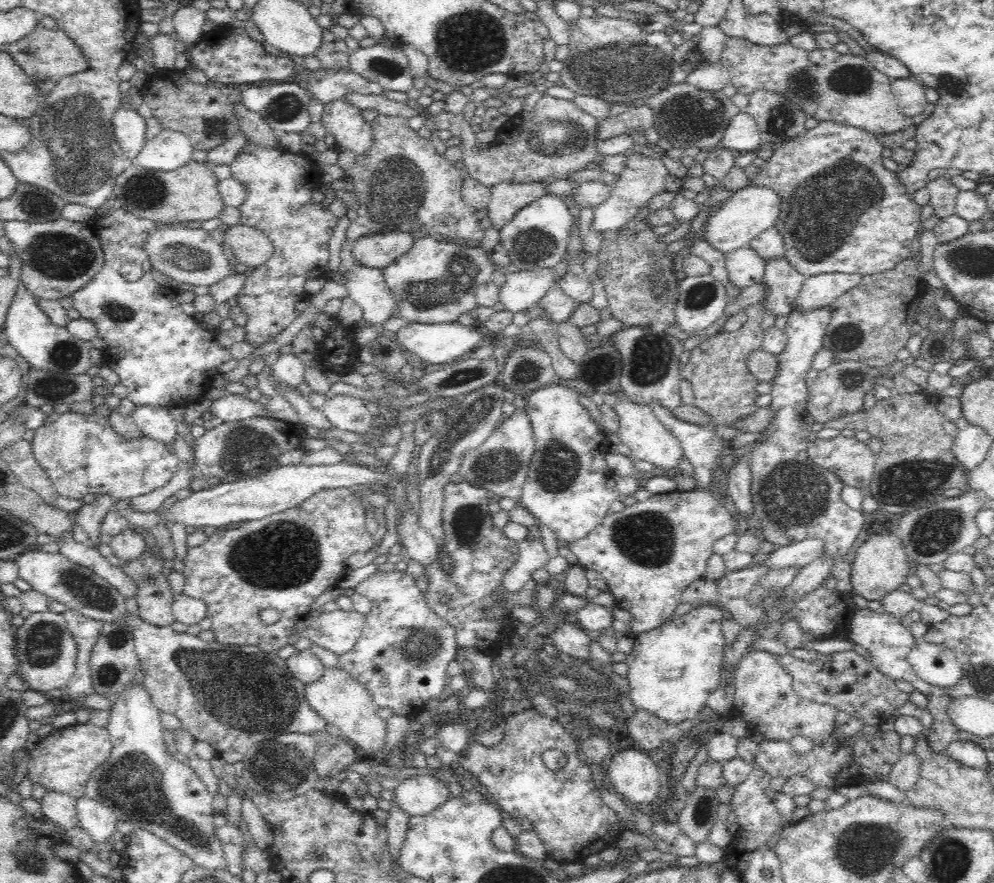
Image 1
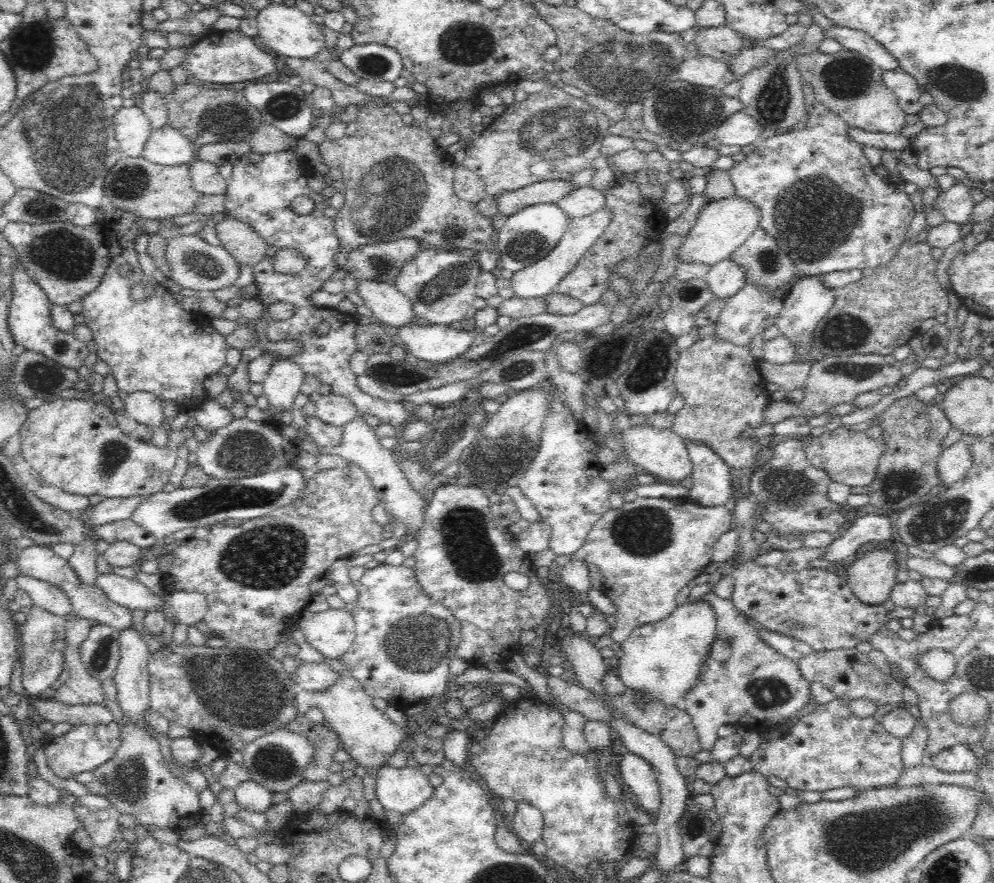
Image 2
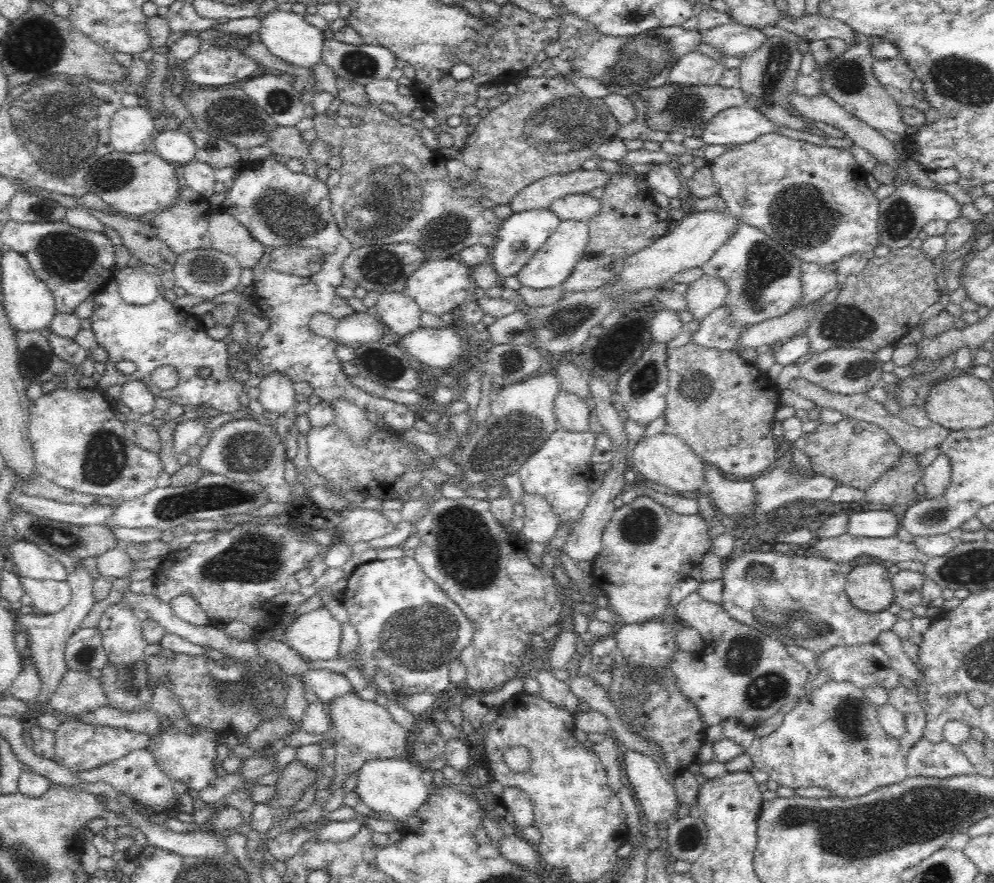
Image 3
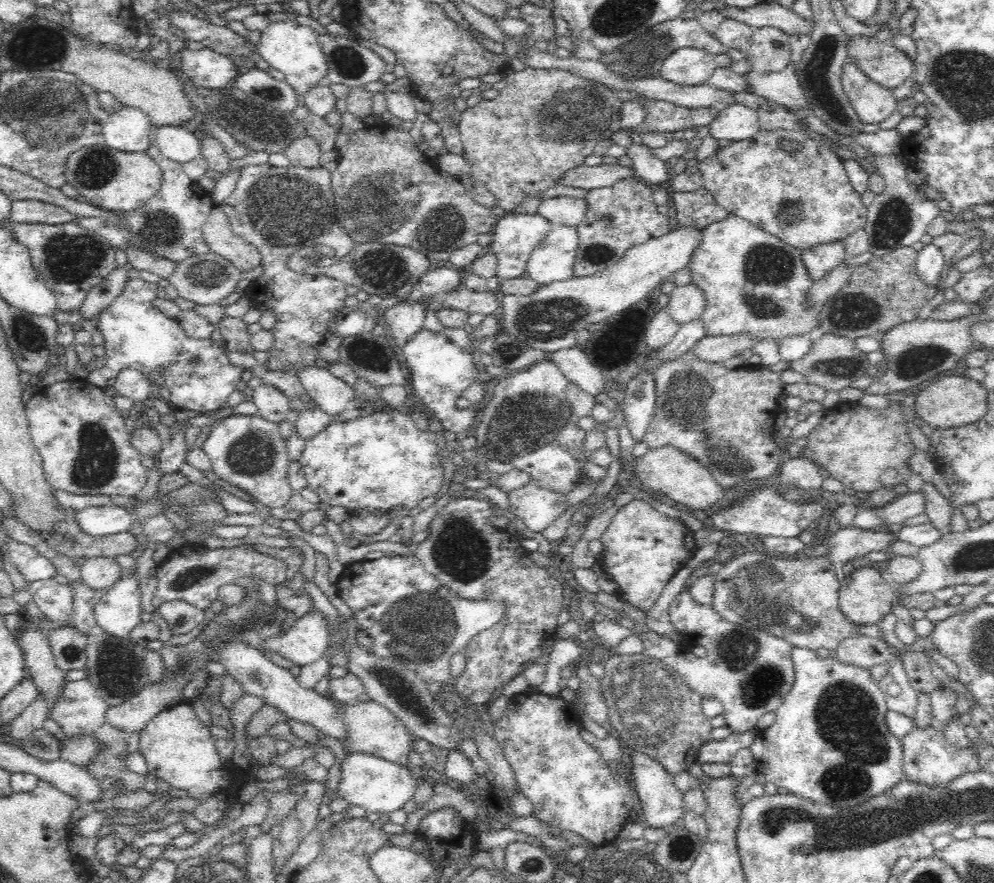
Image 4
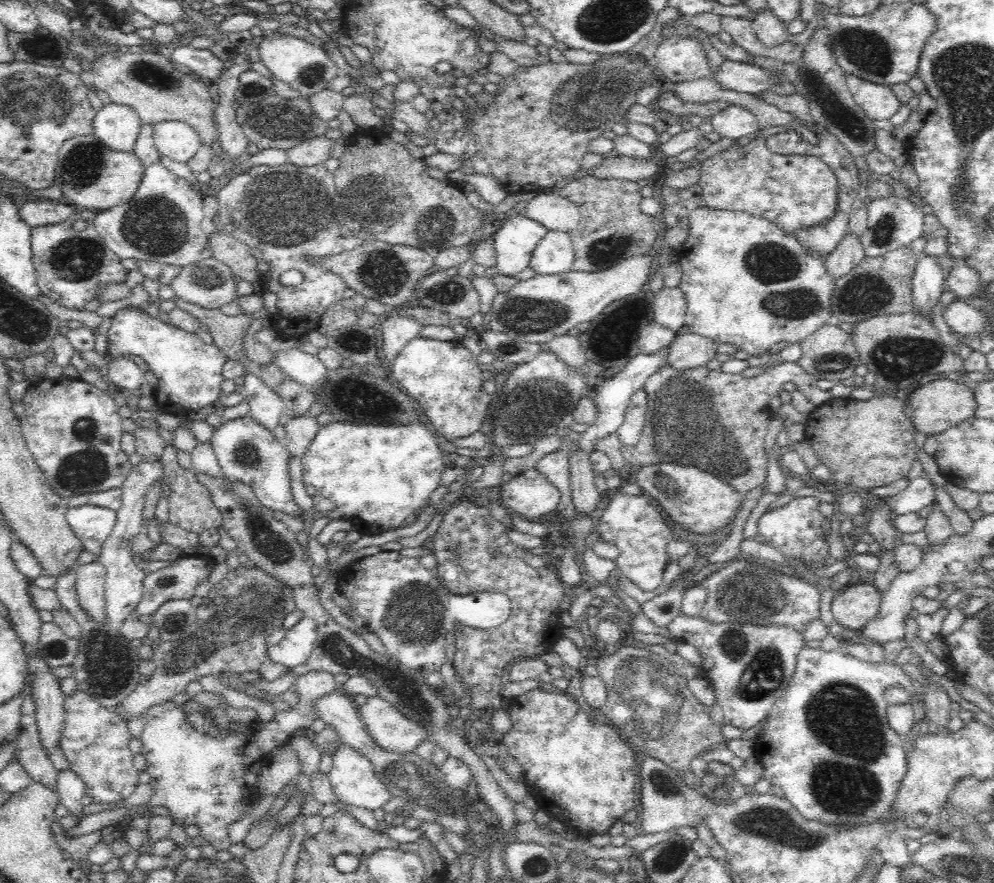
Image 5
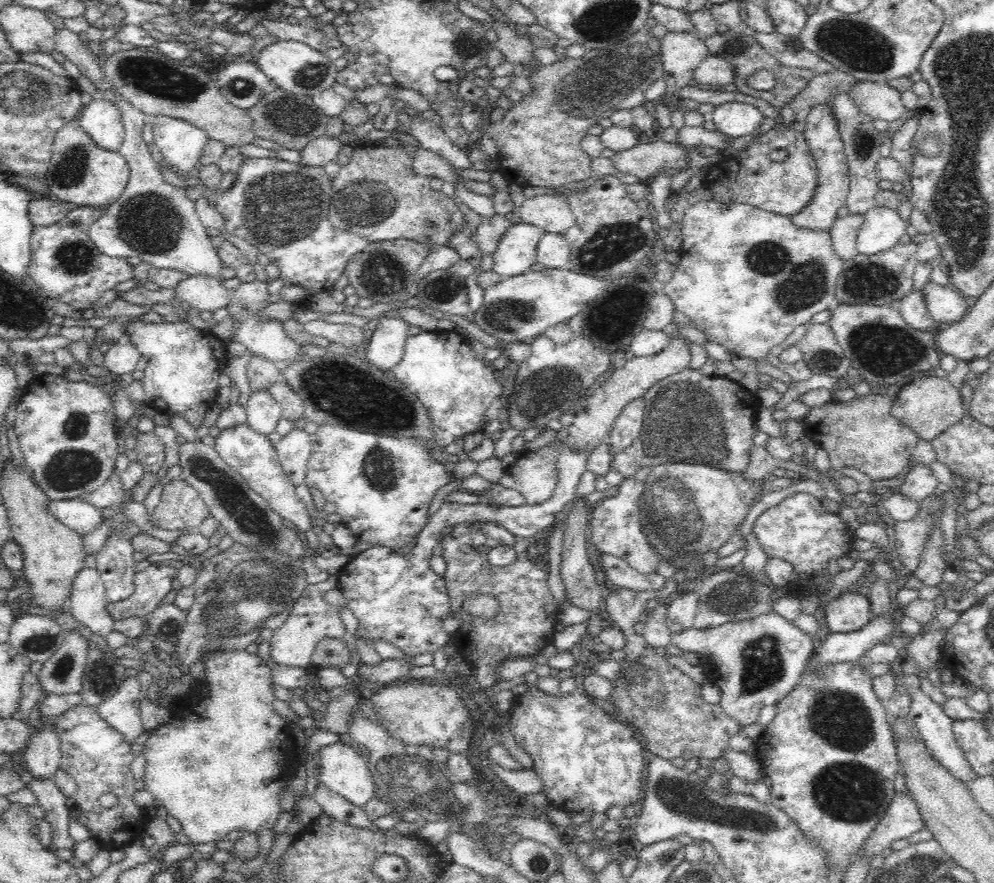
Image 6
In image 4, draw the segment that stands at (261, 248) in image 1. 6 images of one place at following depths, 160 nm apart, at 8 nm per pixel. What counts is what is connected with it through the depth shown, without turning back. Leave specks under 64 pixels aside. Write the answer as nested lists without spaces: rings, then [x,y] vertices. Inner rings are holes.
[[[215,205],[208,213],[202,230],[210,252],[229,260],[241,272],[261,264],[261,252],[233,231],[221,205]]]

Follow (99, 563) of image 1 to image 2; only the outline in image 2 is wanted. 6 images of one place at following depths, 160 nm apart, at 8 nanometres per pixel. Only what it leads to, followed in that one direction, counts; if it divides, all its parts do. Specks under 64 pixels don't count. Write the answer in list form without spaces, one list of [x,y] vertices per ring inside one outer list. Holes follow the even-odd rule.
[[[99,572],[95,584],[104,589],[108,598],[116,604],[129,608],[129,610],[152,610],[164,608],[166,601],[153,594],[148,587],[136,578],[124,578],[113,572],[102,574]]]

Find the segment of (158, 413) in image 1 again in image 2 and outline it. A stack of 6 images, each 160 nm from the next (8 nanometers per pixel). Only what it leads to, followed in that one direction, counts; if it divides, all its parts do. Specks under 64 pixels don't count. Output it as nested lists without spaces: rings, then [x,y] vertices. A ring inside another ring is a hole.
[[[131,392],[124,400],[124,410],[130,418],[142,426],[152,430],[162,428],[166,417],[164,415],[164,401],[148,392]]]

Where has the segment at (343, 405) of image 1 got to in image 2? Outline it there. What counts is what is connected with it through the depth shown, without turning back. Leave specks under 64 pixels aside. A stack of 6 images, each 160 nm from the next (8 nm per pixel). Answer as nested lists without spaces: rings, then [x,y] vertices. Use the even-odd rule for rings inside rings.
[[[332,393],[321,395],[315,401],[315,415],[322,422],[341,428],[361,417],[358,408],[348,397]]]

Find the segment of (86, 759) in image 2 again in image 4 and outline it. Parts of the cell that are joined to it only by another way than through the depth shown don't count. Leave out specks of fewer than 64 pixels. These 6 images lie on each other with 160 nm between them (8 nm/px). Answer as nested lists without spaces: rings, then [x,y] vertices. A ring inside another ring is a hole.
[[[76,734],[61,739],[60,759],[70,762],[84,770],[99,755],[104,740],[91,734]]]

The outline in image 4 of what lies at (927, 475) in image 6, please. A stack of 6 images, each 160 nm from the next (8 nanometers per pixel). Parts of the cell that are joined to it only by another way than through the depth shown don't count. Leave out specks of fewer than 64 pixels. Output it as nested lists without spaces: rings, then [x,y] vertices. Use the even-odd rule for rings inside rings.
[[[922,492],[901,495],[886,507],[859,510],[853,527],[860,530],[880,532],[884,528],[898,529],[902,522],[925,513],[925,498]]]

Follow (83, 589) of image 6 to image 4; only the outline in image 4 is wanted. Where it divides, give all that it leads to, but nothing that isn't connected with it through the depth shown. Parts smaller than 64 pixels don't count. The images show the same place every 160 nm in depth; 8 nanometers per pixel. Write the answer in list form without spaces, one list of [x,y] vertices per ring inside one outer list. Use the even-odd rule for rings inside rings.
[[[102,556],[86,559],[80,568],[81,579],[84,584],[96,590],[111,587],[124,574],[124,569],[114,557]]]

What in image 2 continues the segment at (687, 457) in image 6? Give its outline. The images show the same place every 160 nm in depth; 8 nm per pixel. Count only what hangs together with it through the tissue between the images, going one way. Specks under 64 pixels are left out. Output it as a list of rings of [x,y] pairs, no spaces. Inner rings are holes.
[[[706,335],[689,349],[679,351],[674,384],[677,392],[684,397],[685,405],[676,413],[671,429],[685,439],[685,442],[699,440],[709,444],[733,472],[752,466],[758,458],[761,445],[755,443],[753,439],[742,438],[740,434],[744,430],[762,425],[762,412],[769,404],[770,393],[765,390],[766,382],[762,380],[757,360],[750,352],[750,343],[734,344],[725,338]]]

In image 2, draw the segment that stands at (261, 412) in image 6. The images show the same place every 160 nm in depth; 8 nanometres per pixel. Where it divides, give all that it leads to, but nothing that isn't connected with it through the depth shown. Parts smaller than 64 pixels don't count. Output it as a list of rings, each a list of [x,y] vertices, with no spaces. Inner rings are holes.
[[[275,358],[268,376],[261,382],[263,394],[268,397],[269,404],[282,411],[293,406],[294,399],[301,391],[305,372],[294,358]]]

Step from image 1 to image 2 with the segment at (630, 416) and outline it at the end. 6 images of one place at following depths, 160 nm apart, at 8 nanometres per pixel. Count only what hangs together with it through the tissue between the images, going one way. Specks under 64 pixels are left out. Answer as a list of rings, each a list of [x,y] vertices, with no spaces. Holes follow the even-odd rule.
[[[632,424],[622,427],[620,438],[624,451],[638,468],[656,477],[661,482],[678,483],[686,476],[691,476],[691,462],[684,439],[671,428],[662,429],[649,424]]]

